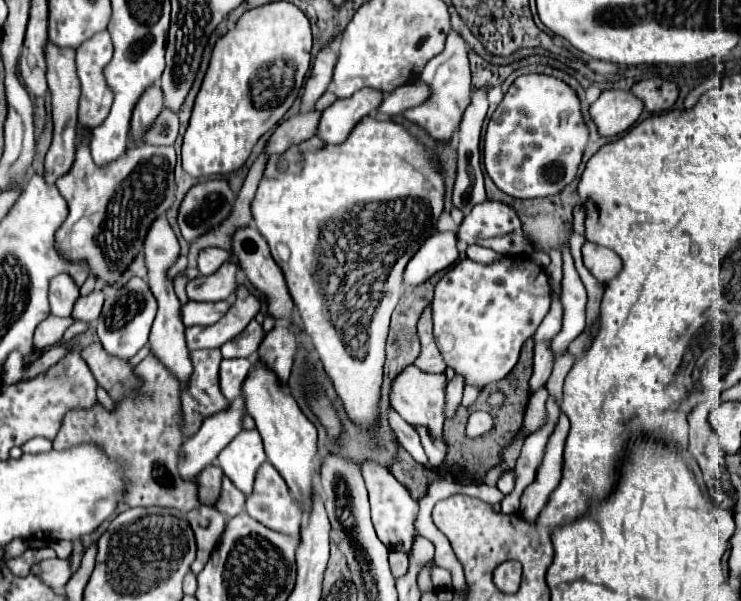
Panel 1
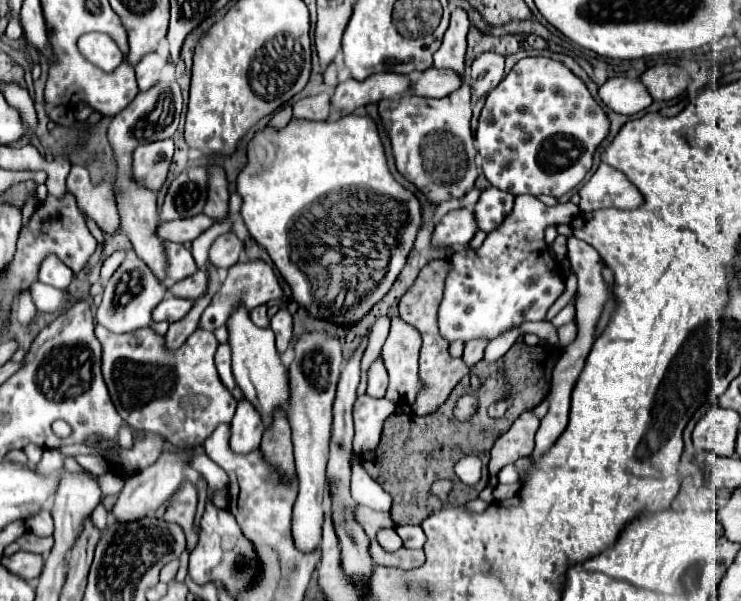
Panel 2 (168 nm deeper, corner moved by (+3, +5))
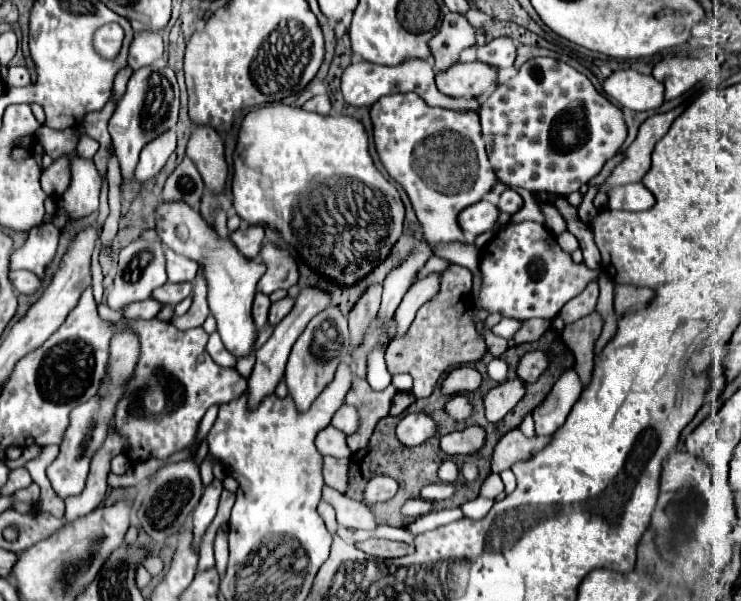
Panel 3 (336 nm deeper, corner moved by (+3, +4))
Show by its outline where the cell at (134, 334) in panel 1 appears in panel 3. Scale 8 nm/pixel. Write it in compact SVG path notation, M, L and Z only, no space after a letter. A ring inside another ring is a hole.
M131 242L119 254L119 266L113 286L107 292L107 306L115 312L123 312L131 302L141 302L151 298L153 290L167 282L163 266L163 244L161 242Z

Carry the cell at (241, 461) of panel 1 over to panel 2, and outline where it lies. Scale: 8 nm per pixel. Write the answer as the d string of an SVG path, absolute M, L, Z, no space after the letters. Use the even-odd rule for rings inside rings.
M245 397L237 405L237 413L231 421L231 449L237 453L249 453L259 447L263 435L263 421L259 421L259 413Z

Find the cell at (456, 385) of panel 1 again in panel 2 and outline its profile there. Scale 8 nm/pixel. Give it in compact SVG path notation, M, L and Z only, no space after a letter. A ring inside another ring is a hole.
M469 341L469 343L465 345L465 353L463 353L465 363L471 367L471 365L475 365L477 361L481 361L487 345L489 345L489 341Z

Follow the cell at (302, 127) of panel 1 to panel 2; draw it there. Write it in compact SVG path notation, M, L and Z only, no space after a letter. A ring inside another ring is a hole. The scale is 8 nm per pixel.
M319 93L313 97L299 99L297 103L293 103L293 119L311 119L311 121L329 119L329 95Z

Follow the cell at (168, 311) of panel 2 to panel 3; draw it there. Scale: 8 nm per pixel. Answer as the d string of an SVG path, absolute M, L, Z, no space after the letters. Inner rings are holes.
M149 298L147 302L135 302L135 306L131 306L131 310L127 310L127 314L123 314L123 316L127 316L127 318L151 320L151 318L155 318L155 316L161 312L161 308L163 308L161 302Z

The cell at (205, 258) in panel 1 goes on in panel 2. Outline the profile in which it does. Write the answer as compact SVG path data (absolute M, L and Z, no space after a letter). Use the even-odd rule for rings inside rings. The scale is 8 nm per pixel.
M225 233L215 239L215 243L209 249L209 261L217 267L233 267L239 261L241 251L245 249L245 243L235 237L235 233Z

